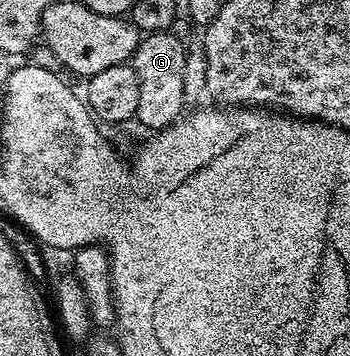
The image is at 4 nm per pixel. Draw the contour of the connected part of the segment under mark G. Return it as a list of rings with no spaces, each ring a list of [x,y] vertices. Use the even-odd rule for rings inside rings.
[[[174,32],[148,33],[140,36],[139,45],[131,56],[129,64],[137,71],[137,83],[141,86],[141,96],[137,102],[134,120],[140,121],[147,131],[168,129],[184,116],[184,72],[186,47],[182,40],[174,37]]]

